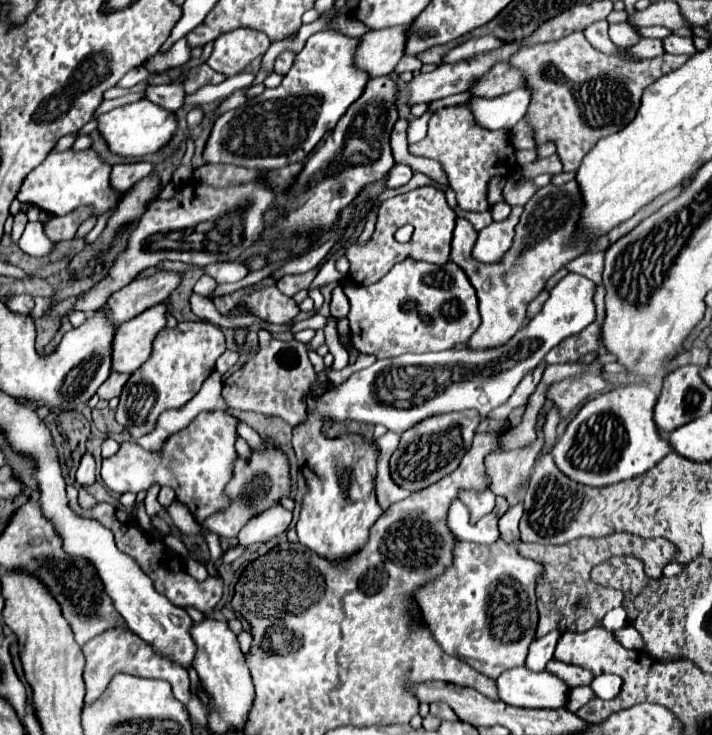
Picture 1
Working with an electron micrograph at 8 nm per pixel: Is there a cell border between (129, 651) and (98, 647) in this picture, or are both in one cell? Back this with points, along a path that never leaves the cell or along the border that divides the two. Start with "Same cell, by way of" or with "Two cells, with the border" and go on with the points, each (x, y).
Same cell, by way of (112, 658)

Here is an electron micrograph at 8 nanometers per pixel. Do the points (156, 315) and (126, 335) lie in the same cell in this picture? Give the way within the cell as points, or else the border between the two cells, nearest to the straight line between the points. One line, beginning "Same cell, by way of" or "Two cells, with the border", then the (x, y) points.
Same cell, by way of (141, 328)

